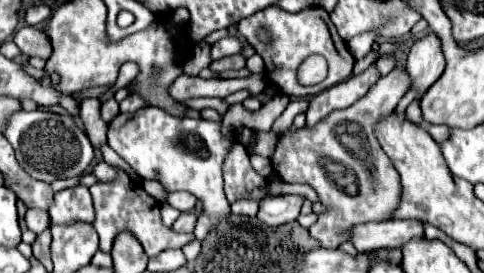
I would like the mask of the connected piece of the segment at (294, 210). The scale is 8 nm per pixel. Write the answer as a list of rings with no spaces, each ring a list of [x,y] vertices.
[[[268,196],[260,202],[258,218],[266,226],[282,226],[294,222],[300,214],[302,196]]]

